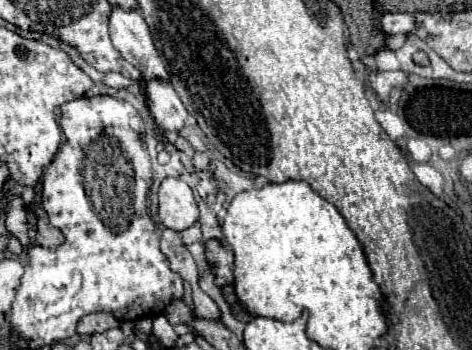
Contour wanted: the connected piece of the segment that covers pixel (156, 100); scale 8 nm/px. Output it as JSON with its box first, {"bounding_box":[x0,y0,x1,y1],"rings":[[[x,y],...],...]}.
{"bounding_box":[147,79,187,131],"rings":[[[153,79],[147,83],[147,107],[157,125],[165,131],[181,131],[187,109],[169,83]]]}

